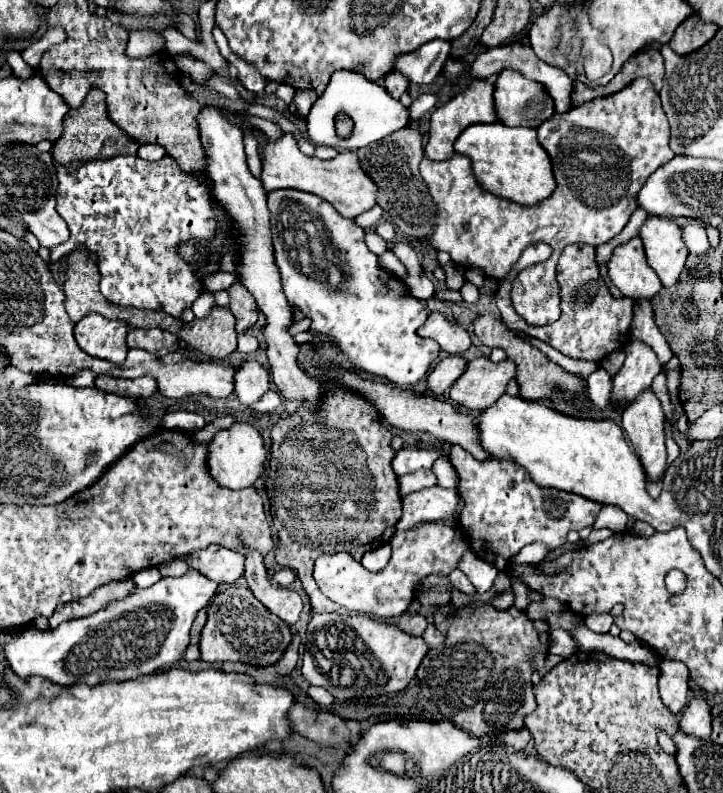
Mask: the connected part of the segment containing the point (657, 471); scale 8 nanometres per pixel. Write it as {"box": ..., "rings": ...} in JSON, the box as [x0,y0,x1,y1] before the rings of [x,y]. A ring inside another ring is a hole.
{"box":[622,388,666,480],"rings":[[[648,388],[648,392],[642,392],[632,404],[626,404],[622,410],[622,428],[626,430],[634,452],[640,456],[642,466],[648,474],[648,480],[658,480],[666,470],[666,446],[664,446],[664,412],[660,406],[660,400]]]}

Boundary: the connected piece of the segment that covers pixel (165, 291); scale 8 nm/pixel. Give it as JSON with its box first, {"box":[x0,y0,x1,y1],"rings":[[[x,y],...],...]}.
{"box":[50,154,220,318],"rings":[[[132,154],[132,156],[114,156],[114,158],[108,158],[108,160],[90,160],[90,162],[82,162],[82,160],[74,160],[70,164],[58,164],[56,162],[56,176],[58,176],[58,190],[56,190],[56,212],[66,220],[68,224],[68,230],[70,230],[70,238],[60,244],[58,248],[52,248],[50,250],[50,264],[58,262],[62,256],[70,254],[74,248],[88,248],[90,252],[96,254],[98,258],[98,270],[100,270],[100,292],[104,294],[104,298],[108,298],[112,304],[122,304],[122,306],[134,306],[134,308],[140,308],[140,310],[160,310],[160,312],[166,312],[174,318],[178,318],[186,308],[190,308],[194,304],[194,300],[200,296],[200,290],[204,288],[202,284],[202,278],[198,274],[198,268],[188,264],[180,254],[178,254],[178,246],[182,242],[186,242],[188,238],[190,240],[196,240],[196,242],[202,242],[202,244],[208,244],[212,242],[212,238],[216,236],[220,224],[218,224],[218,218],[214,216],[214,208],[212,208],[212,182],[208,178],[204,178],[202,174],[186,174],[184,170],[180,170],[180,166],[174,162],[172,156],[164,156],[162,160],[158,162],[148,162],[148,160],[142,160],[138,154]]]}

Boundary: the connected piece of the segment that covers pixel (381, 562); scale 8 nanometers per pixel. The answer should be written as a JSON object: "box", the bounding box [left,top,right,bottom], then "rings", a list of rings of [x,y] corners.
{"box":[360,544,390,572],"rings":[[[384,544],[384,546],[376,548],[376,550],[366,552],[360,562],[362,562],[362,566],[364,566],[366,570],[378,572],[378,570],[382,570],[382,568],[386,566],[388,560],[390,560],[390,544]]]}

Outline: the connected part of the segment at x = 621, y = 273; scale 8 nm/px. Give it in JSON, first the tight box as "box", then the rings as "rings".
{"box":[606,236,662,300],"rings":[[[634,236],[626,244],[616,246],[606,266],[612,284],[626,298],[650,300],[662,288],[656,272],[646,262],[642,240],[638,236]]]}

